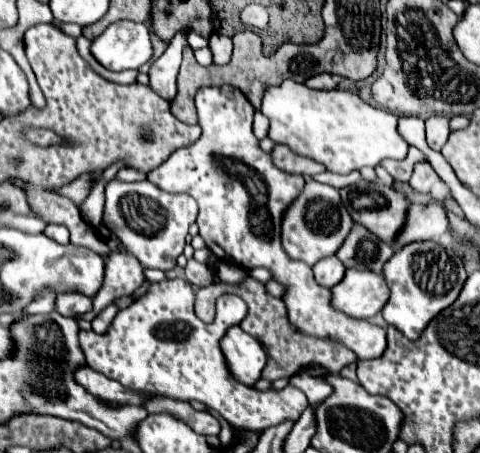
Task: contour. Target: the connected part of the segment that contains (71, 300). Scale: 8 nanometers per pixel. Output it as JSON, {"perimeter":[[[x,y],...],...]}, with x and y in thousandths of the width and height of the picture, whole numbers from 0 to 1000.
{"perimeter":[[[152,642],[140,651],[119,651],[115,682],[135,700],[148,700],[156,691],[181,691],[181,687],[190,687],[190,660],[194,656],[165,651],[165,642]]]}

